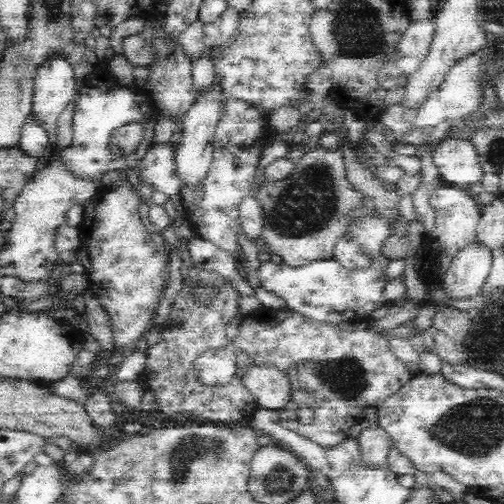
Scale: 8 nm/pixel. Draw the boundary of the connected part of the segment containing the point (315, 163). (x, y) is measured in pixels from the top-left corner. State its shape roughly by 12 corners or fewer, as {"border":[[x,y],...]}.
{"border":[[315,145],[259,188],[261,239],[290,267],[334,257],[358,193]]}

